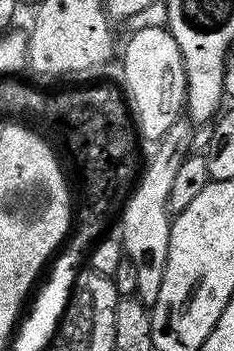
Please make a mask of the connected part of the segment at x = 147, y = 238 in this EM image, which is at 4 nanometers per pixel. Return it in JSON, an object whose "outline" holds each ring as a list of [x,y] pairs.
{"outline":[[[180,119],[169,127],[169,131],[154,146],[155,154],[151,162],[146,162],[137,184],[132,188],[118,222],[118,236],[121,238],[126,260],[137,267],[137,296],[144,305],[150,307],[157,303],[161,291],[161,279],[165,279],[165,263],[169,255],[169,235],[171,234],[172,214],[169,212],[169,191],[173,191],[173,179],[181,163],[189,156],[187,148],[193,125],[190,120]]]}

